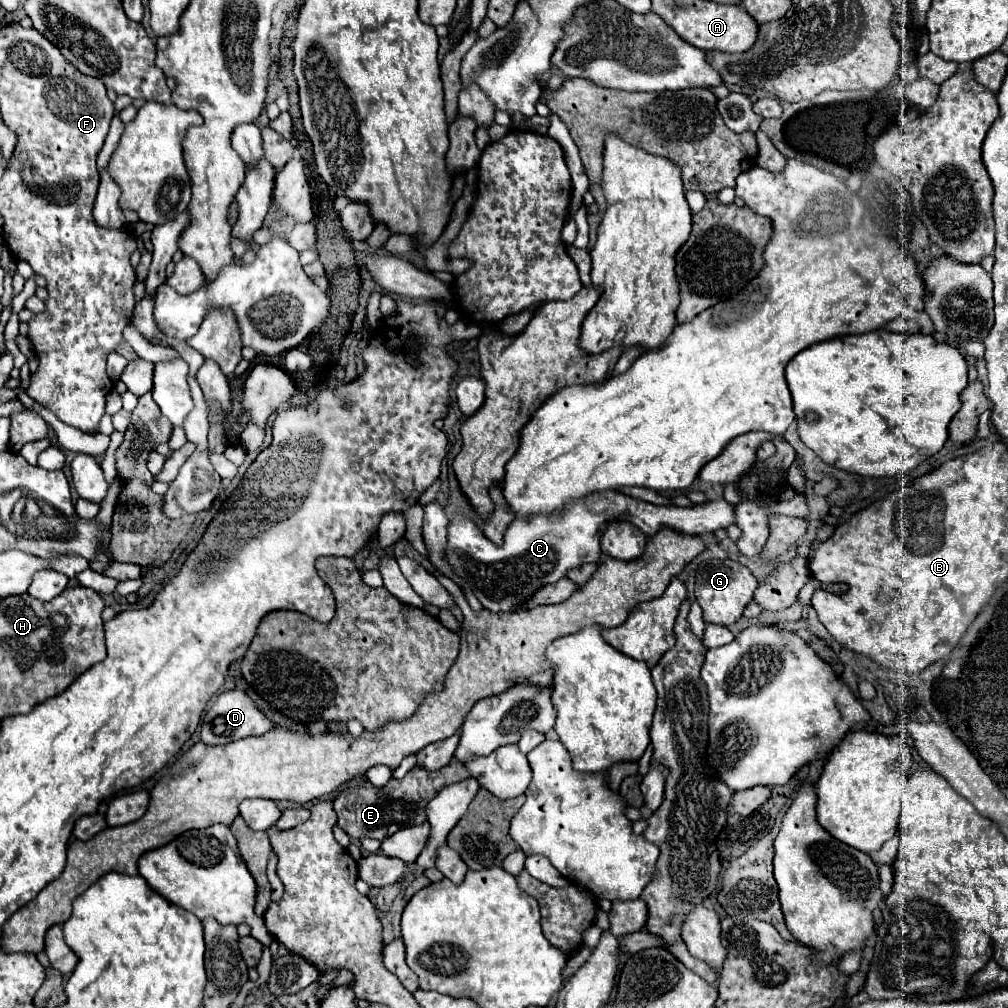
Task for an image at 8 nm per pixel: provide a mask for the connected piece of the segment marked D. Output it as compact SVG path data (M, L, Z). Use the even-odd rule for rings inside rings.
M229 690L219 694L215 704L205 712L201 740L205 744L229 744L233 740L241 740L247 736L261 736L273 728L275 728L273 720L267 718L243 690Z

